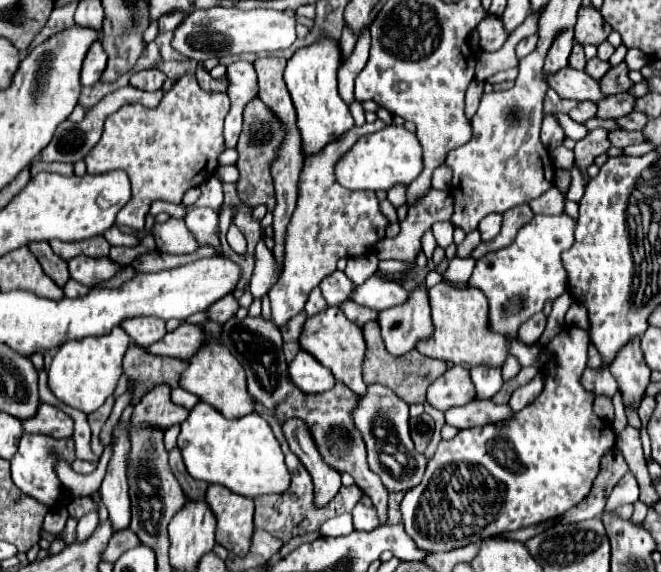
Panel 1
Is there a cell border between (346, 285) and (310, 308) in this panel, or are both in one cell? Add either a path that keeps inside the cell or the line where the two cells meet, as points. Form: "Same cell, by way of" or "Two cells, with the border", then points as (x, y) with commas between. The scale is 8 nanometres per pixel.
Two cells, with the border (318, 287), (320, 287), (321, 294), (323, 295), (323, 298), (327, 301), (328, 307)

